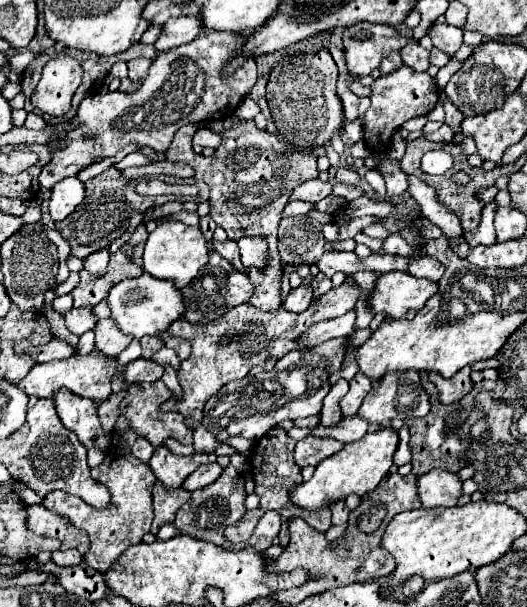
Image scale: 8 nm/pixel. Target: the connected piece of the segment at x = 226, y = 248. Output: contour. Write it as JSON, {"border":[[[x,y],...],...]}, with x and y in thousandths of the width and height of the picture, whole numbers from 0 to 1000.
{"border":[[[429,395],[429,399],[406,399],[406,412],[425,422],[448,445],[463,445],[459,432],[455,432],[455,418],[452,418],[452,402],[444,395]]]}

